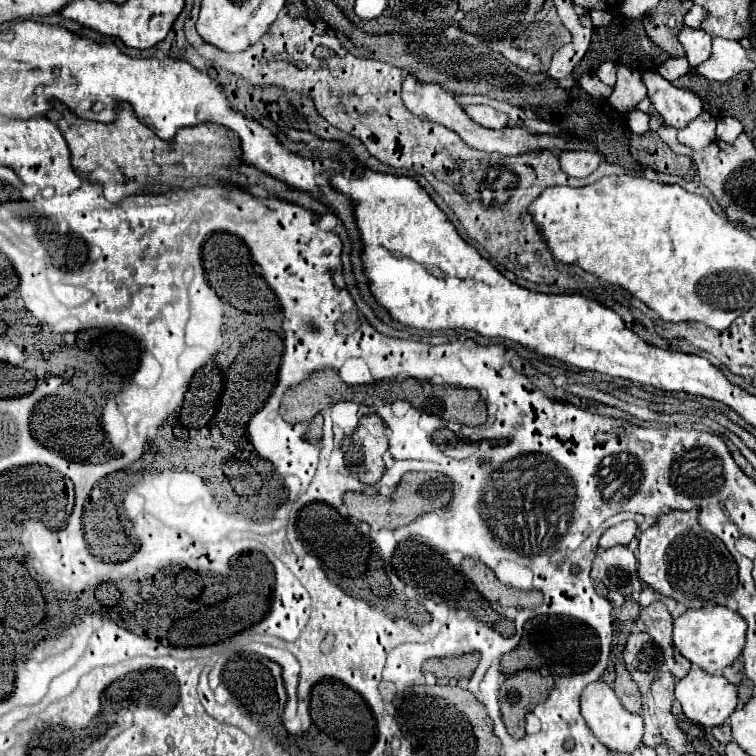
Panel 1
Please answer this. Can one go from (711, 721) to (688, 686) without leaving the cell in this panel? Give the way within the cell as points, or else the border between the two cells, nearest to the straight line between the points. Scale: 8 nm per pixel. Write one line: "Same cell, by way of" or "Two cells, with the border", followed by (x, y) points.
Same cell, by way of (704, 718)

